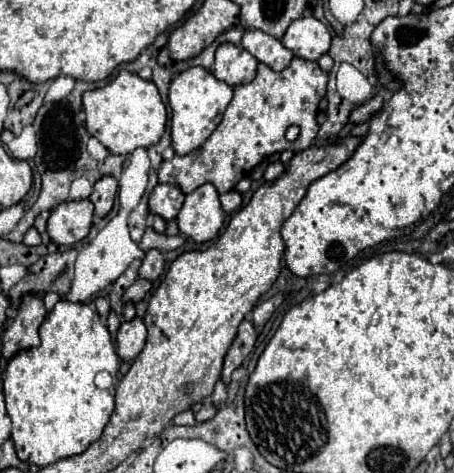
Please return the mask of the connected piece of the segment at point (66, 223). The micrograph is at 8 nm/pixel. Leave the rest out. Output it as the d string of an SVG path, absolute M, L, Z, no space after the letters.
M90 200L64 202L52 210L46 232L52 242L72 246L88 236L92 226L92 216L94 216L94 206Z

